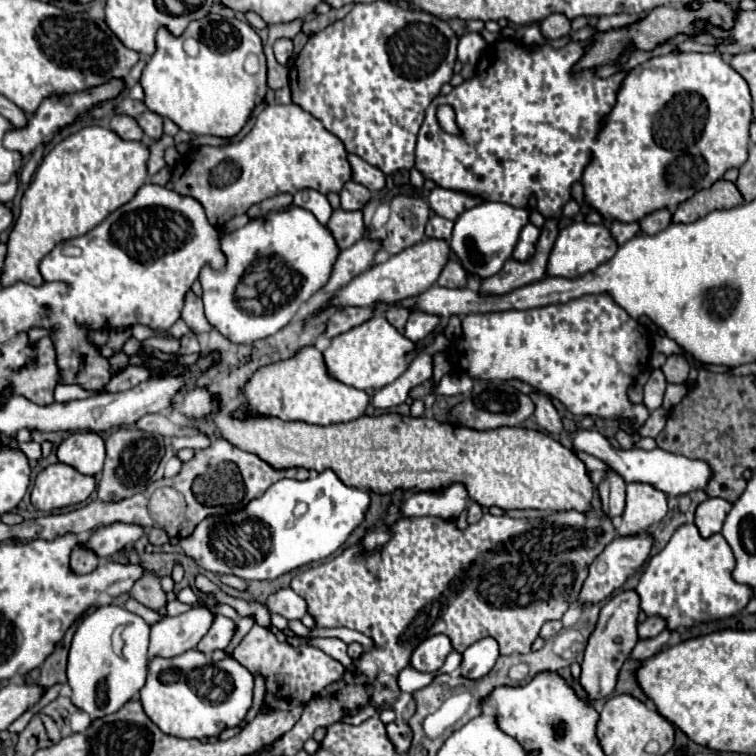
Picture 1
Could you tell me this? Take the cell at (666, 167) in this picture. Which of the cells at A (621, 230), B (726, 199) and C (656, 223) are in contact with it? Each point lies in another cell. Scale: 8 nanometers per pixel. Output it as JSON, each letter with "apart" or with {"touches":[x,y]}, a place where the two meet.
{"A":{"touches":[623,222]},"B":{"touches":[696,192]},"C":{"touches":[656,210]}}

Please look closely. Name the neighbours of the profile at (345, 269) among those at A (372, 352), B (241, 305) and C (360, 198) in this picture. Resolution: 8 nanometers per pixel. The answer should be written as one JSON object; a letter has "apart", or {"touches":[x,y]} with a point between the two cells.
{"A":"apart","B":{"touches":[330,272]},"C":"apart"}

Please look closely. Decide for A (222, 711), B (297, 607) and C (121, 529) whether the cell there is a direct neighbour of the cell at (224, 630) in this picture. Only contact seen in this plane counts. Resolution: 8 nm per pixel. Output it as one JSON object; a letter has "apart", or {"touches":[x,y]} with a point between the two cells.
{"A":{"touches":[201,651]},"B":"apart","C":"apart"}

